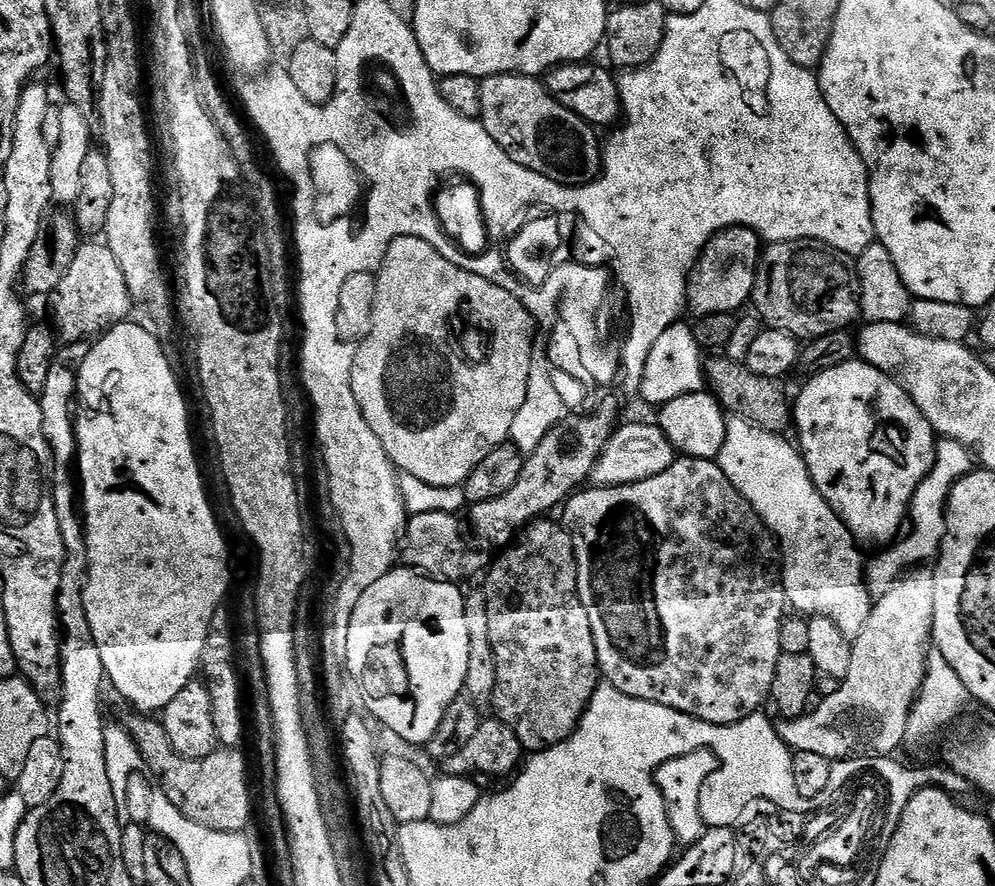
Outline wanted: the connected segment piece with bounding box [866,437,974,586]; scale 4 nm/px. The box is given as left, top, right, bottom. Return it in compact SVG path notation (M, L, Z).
M941 437L937 441L934 466L931 467L930 474L919 484L909 504L908 518L911 524L913 522L912 530L866 564L866 578L871 585L887 586L893 580L899 579L904 571L925 563L924 560L928 558L933 559L939 553L945 536L944 513L947 512L948 493L957 481L973 471L973 468L973 457L964 445L948 437Z

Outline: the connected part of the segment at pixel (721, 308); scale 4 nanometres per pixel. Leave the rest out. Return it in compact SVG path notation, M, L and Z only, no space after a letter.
M724 228L712 237L688 274L687 311L693 312L696 318L727 312L739 313L739 308L752 299L756 268L760 265L761 255L762 241L749 228Z

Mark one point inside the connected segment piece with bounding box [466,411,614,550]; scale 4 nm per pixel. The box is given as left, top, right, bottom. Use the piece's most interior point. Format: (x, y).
(551, 473)

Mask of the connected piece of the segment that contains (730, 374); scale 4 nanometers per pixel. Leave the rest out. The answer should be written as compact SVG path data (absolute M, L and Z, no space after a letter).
M721 354L711 357L704 365L704 379L711 393L719 400L725 412L741 420L749 420L767 432L787 433L794 420L794 408L777 381L754 374L747 364L739 360L729 360Z

